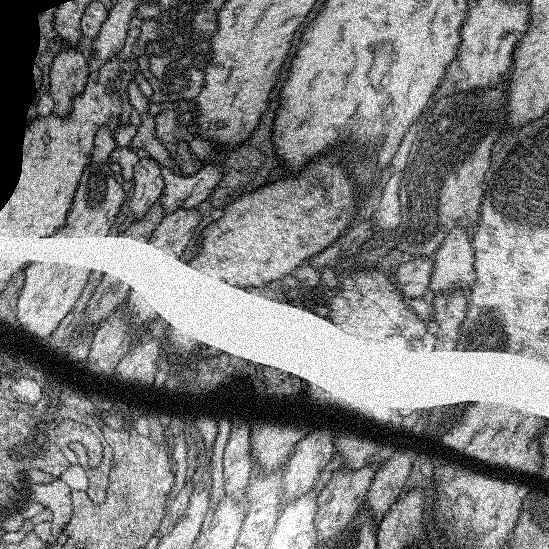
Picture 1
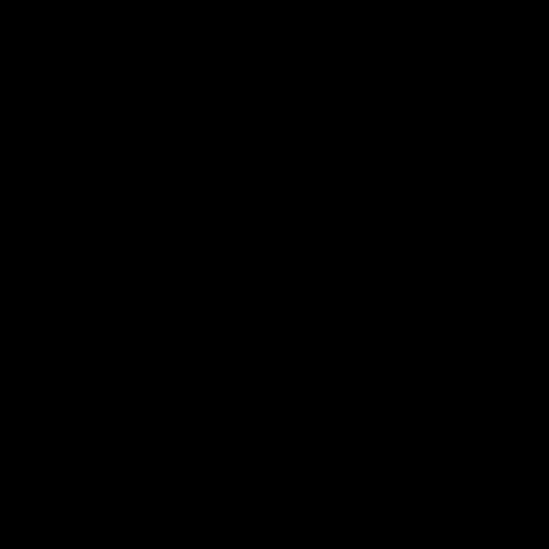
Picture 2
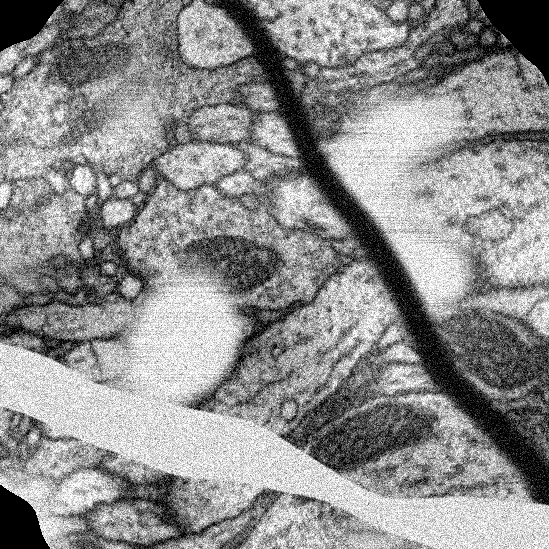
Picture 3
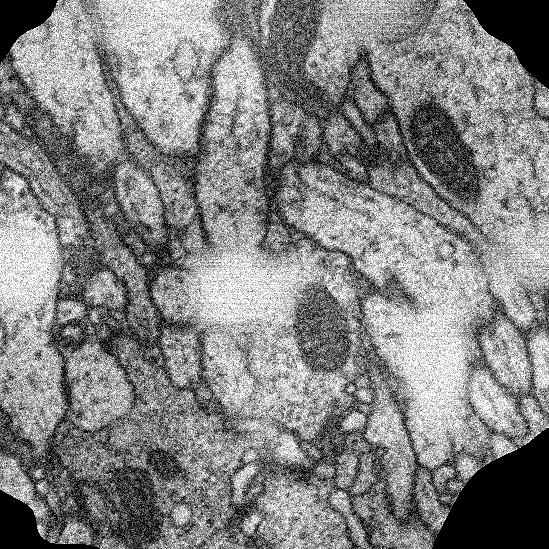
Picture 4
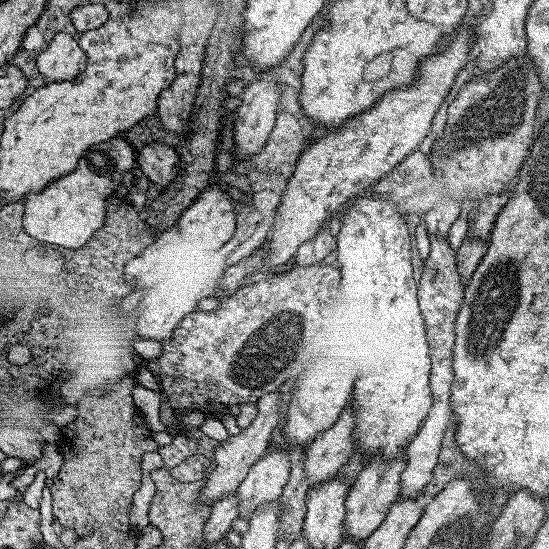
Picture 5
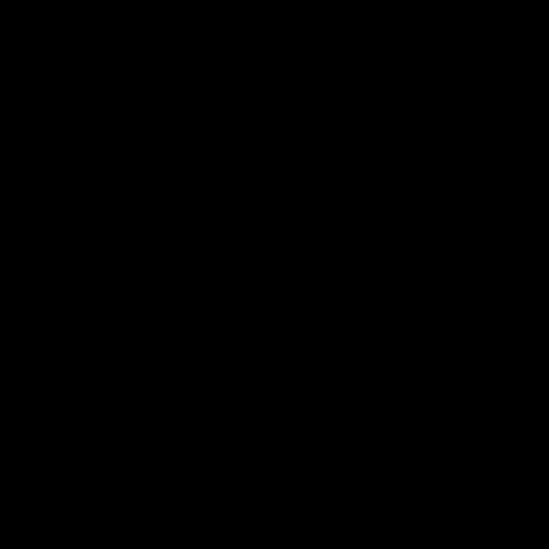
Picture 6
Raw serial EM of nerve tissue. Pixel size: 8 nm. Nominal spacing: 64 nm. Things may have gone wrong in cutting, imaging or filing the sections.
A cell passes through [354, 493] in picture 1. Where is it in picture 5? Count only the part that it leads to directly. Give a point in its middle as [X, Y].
[376, 490]

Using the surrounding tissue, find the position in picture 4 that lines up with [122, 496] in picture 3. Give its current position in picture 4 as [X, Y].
[488, 381]

